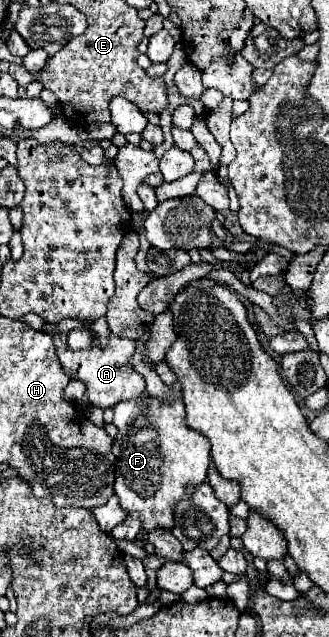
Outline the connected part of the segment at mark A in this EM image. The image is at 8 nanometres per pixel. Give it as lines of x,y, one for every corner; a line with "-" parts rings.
55,333
53,343
57,347
57,355
59,355
61,365
67,371
67,375
85,383
87,397
89,397
91,405
107,409
107,407
113,407
119,401
135,399
145,391
145,381
141,379
141,375
135,375
135,371
127,365
129,355
133,353
135,341
123,339
123,337
111,333
109,343
105,347
93,345
93,347
83,349
83,351
71,351
71,349
67,349
67,335
65,333

